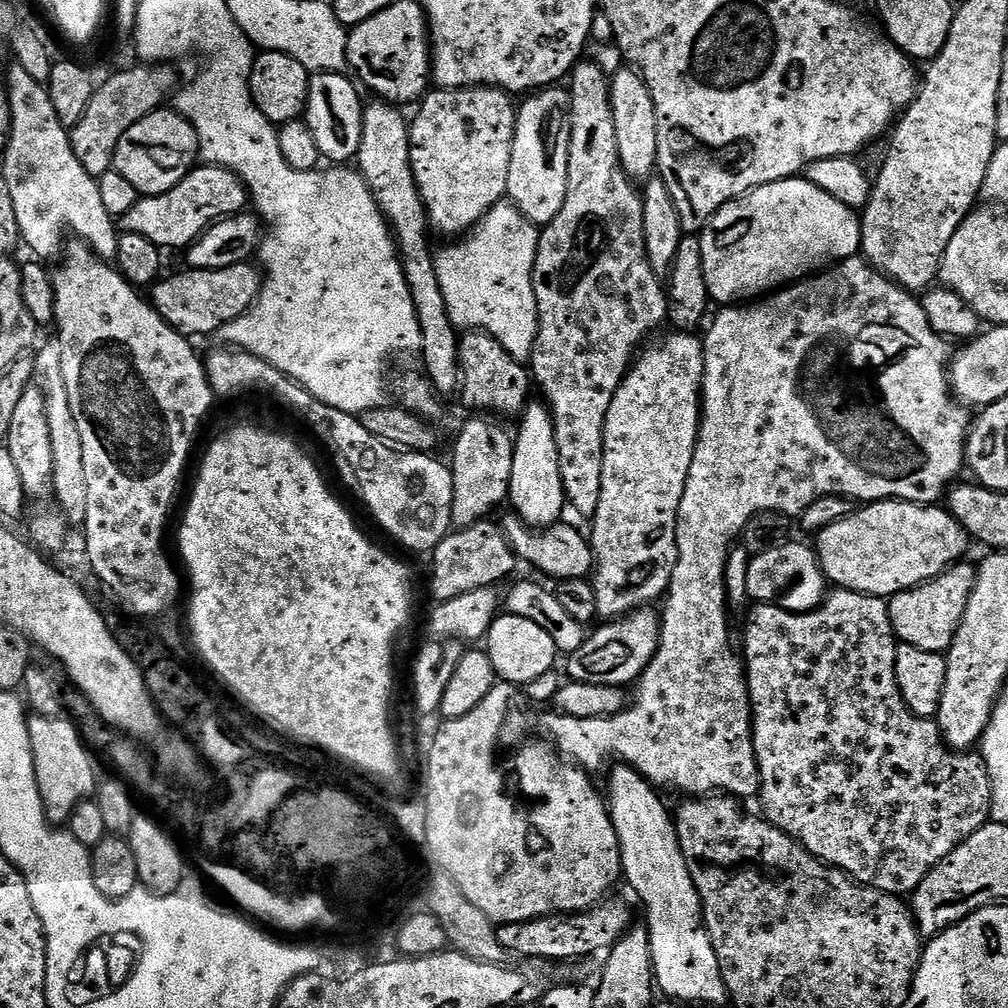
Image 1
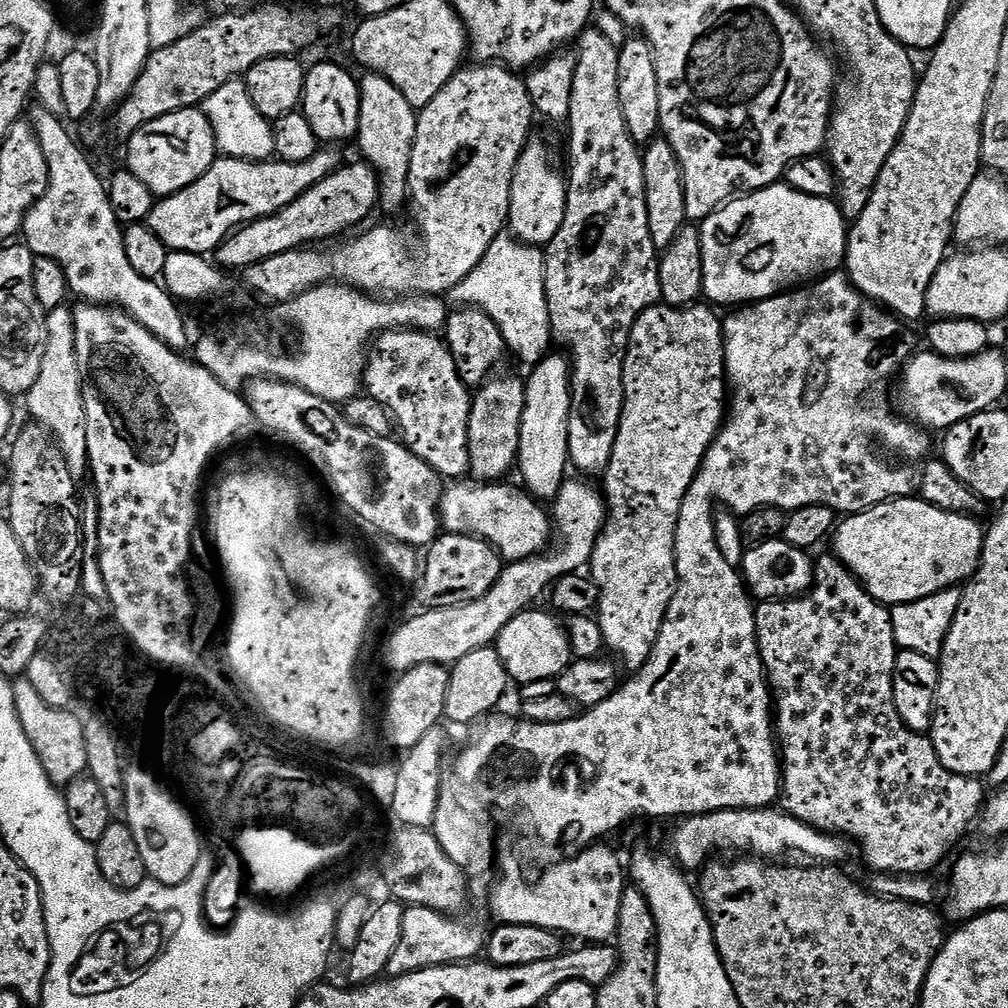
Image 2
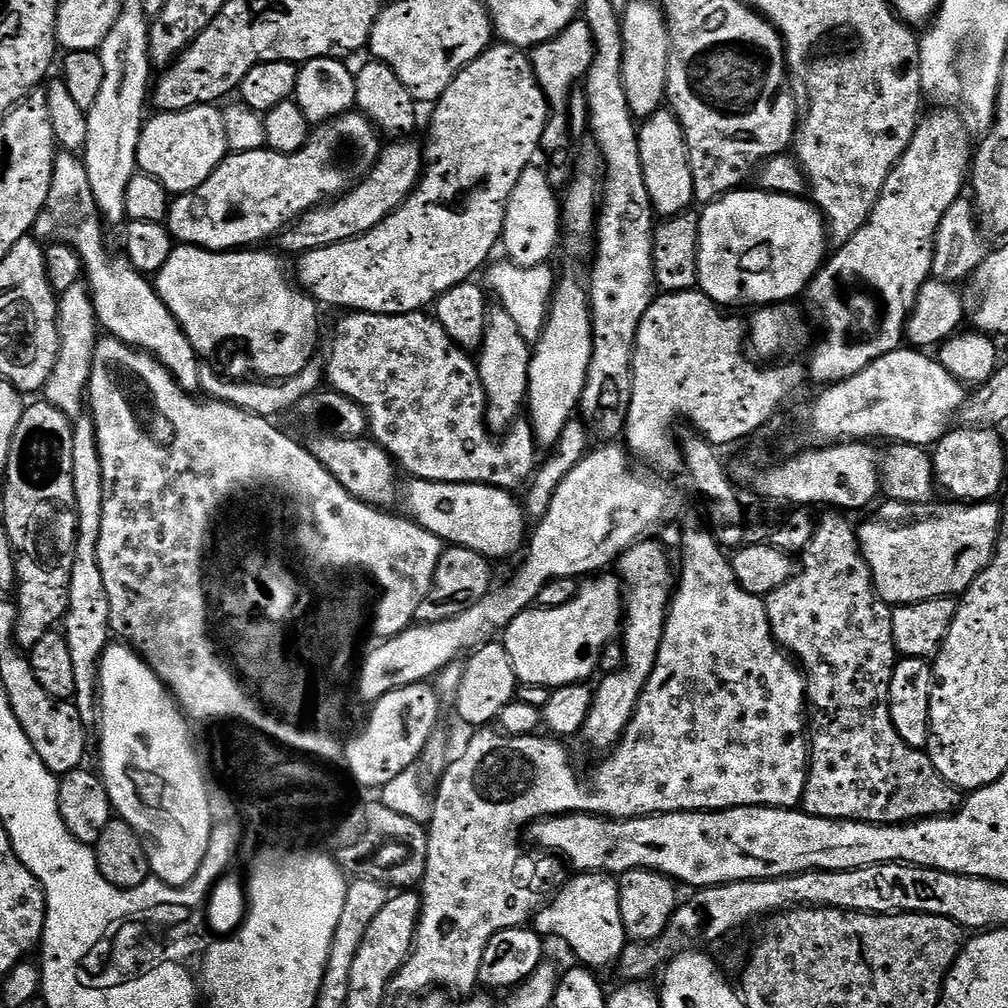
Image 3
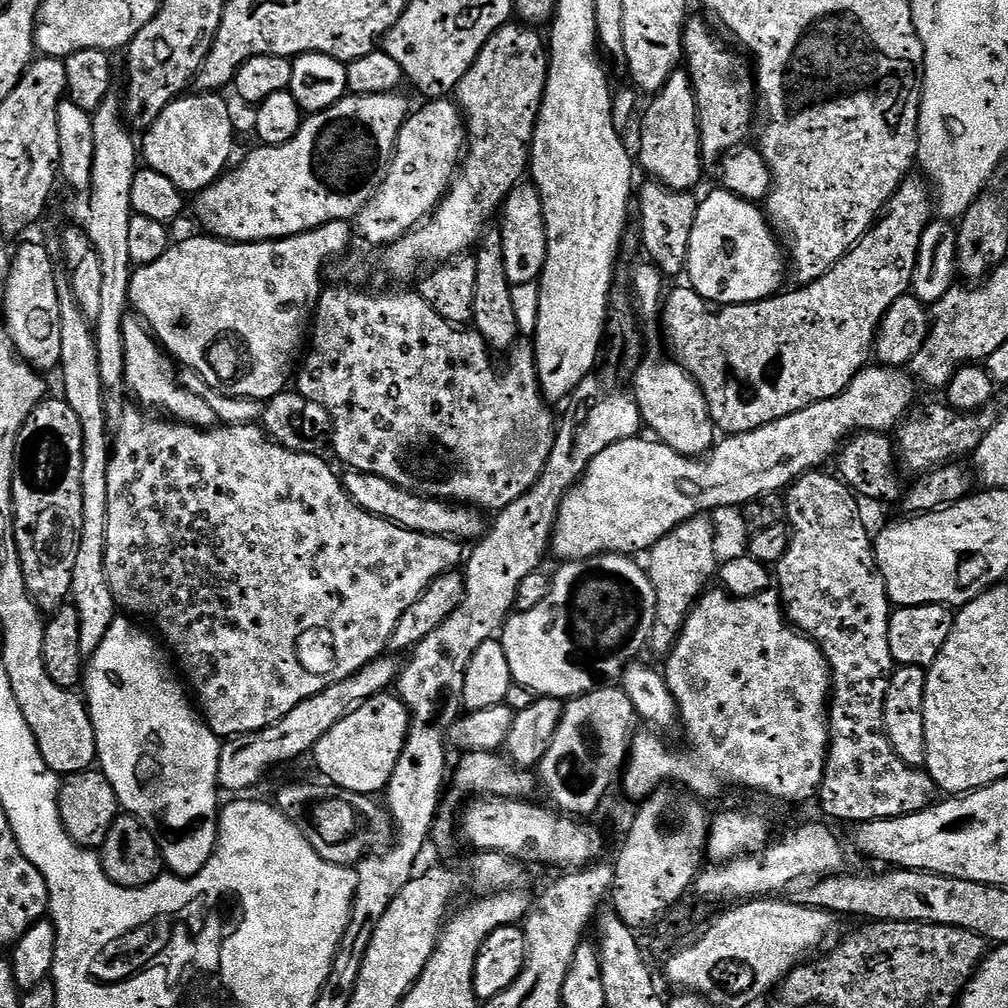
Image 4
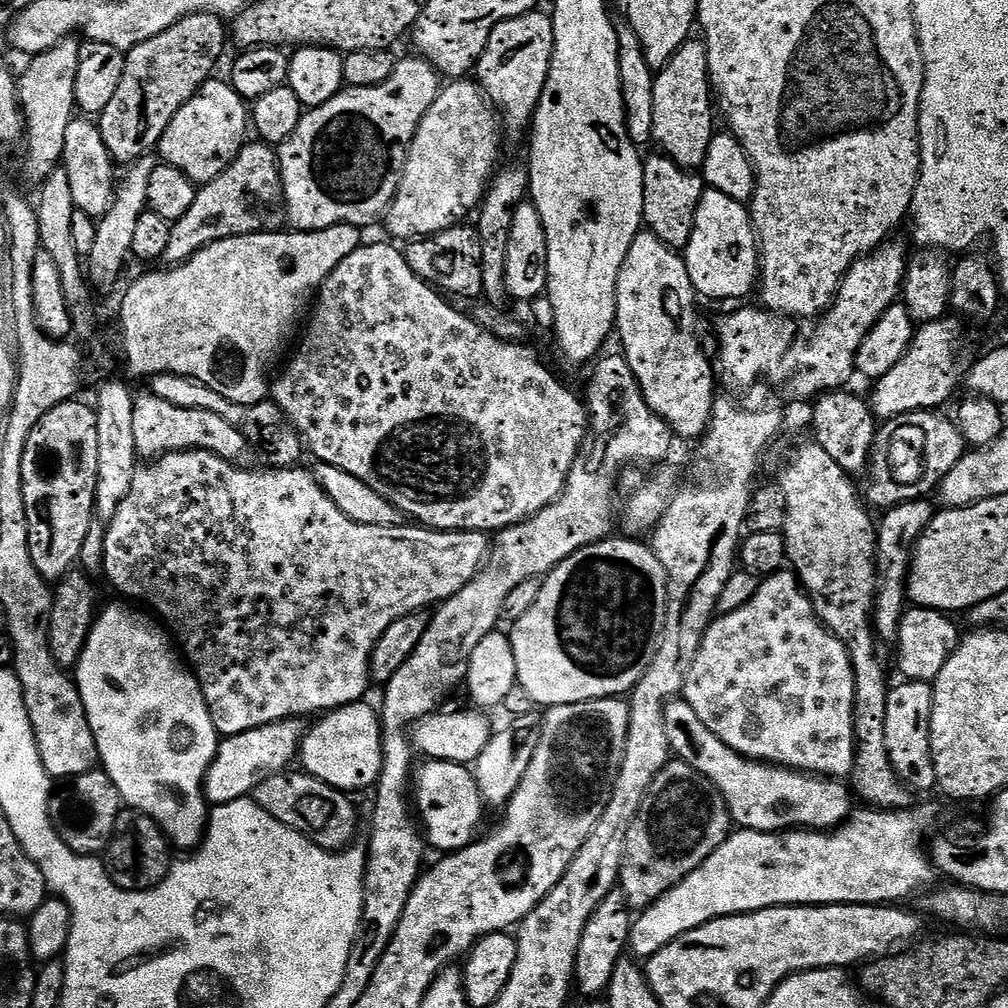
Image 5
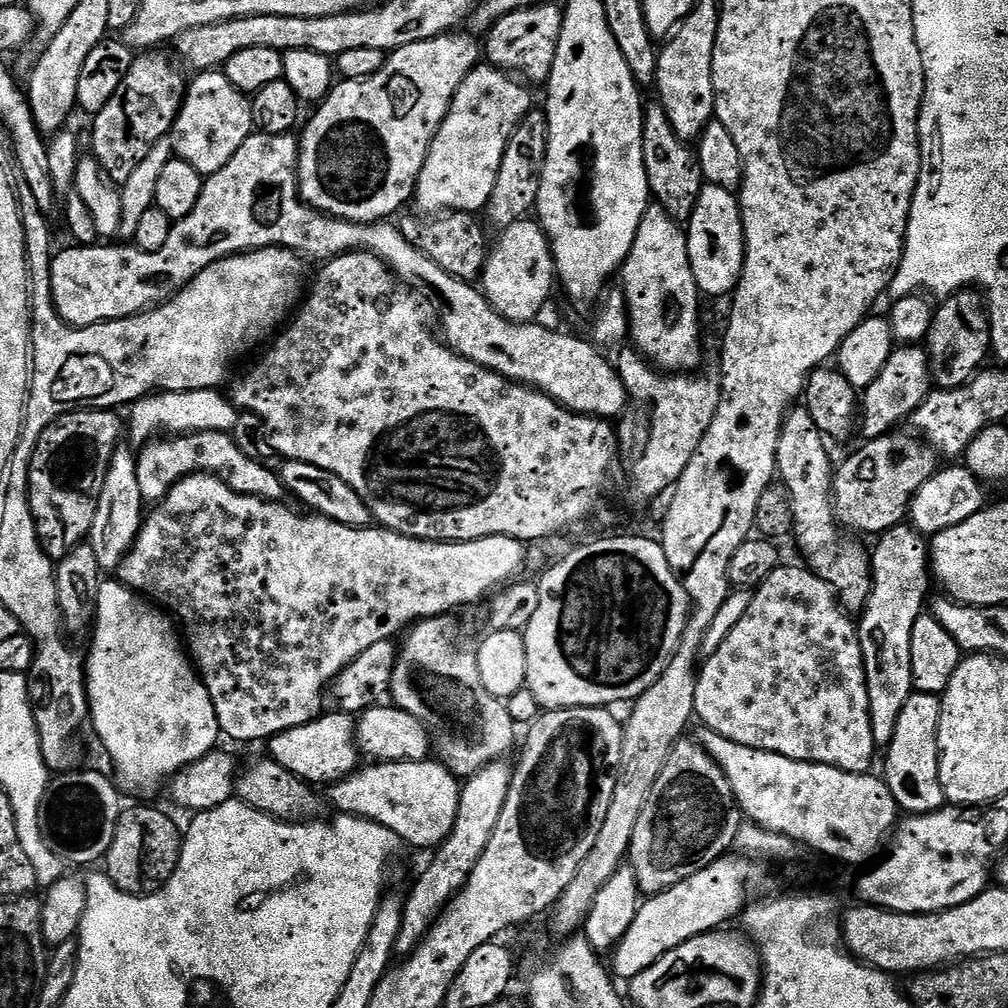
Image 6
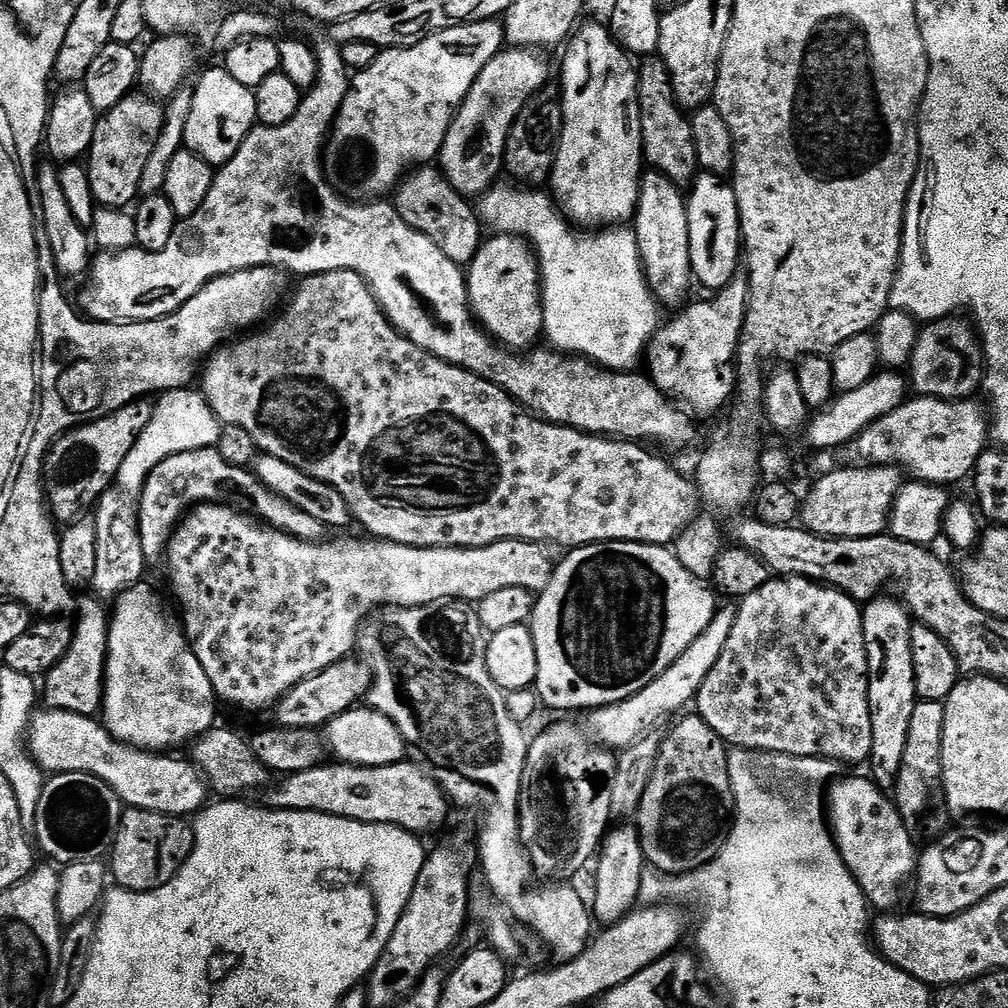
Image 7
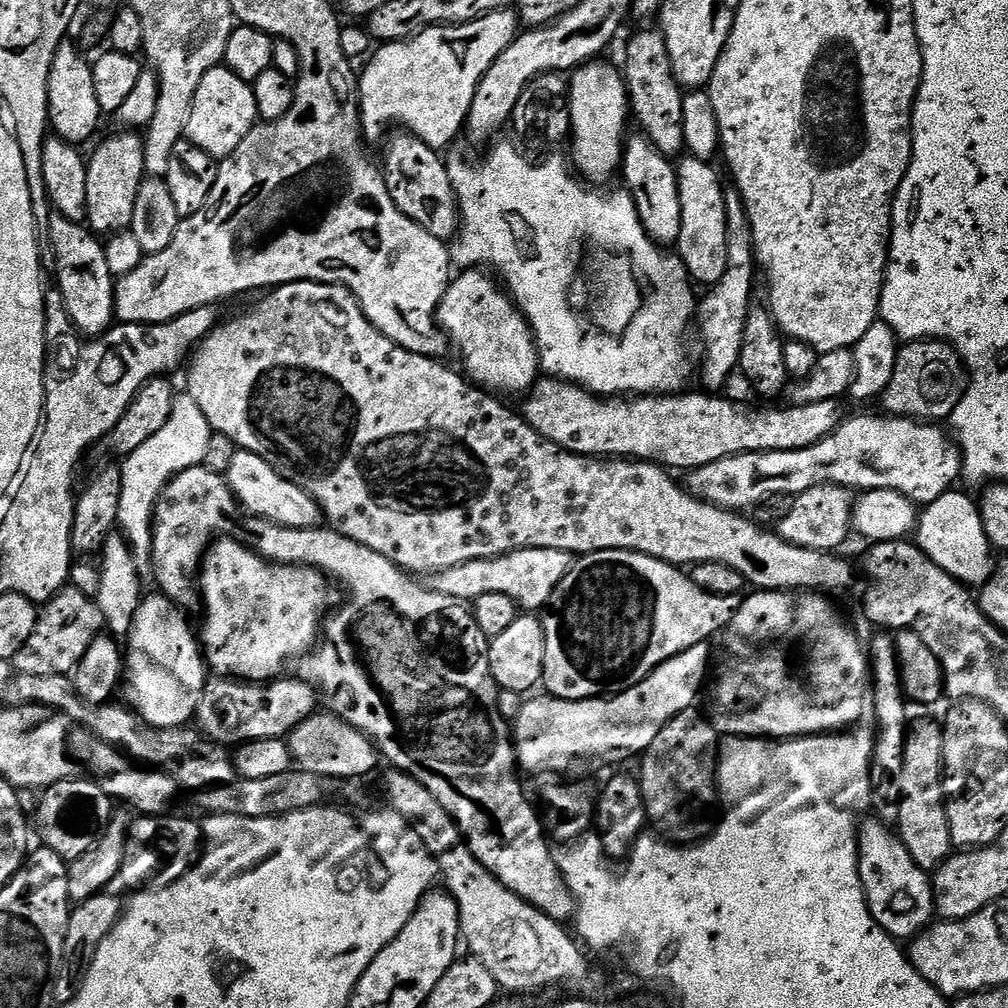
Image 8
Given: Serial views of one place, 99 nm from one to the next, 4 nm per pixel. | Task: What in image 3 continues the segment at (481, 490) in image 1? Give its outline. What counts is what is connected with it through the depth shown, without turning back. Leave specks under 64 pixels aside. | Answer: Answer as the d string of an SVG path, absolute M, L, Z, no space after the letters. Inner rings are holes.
M489 307L484 340L478 349L476 369L482 378L484 391L484 423L493 434L503 434L521 419L528 398L528 375L532 361L533 345L526 342L518 322L510 318L505 308Z

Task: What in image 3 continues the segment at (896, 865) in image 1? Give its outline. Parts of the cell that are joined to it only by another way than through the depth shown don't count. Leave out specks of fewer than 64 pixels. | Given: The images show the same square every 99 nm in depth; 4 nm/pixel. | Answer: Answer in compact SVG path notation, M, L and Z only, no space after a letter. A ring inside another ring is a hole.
M836 510L825 511L825 516L822 515L817 519L816 529L814 530L814 538L804 547L802 555L798 560L798 571L792 575L792 577L785 582L781 588L774 590L764 600L766 606L766 614L768 615L768 622L770 624L770 630L772 636L775 638L777 644L788 653L789 656L793 657L797 664L800 665L804 679L806 681L806 700L816 713L811 713L810 716L810 755L808 758L808 781L804 787L804 799L802 801L803 811L809 812L811 816L821 816L827 820L861 820L864 824L907 824L909 822L915 822L917 820L926 820L934 816L947 816L956 811L962 803L962 792L961 789L956 788L953 784L947 784L946 781L938 774L938 770L932 765L932 760L929 758L927 751L919 748L911 748L906 742L902 742L902 738L898 734L898 730L894 730L894 722L890 718L890 710L888 709L888 695L890 694L890 678L892 677L892 671L896 669L896 662L898 659L898 653L896 651L896 643L894 642L894 630L892 629L892 608L888 605L882 597L877 594L875 588L872 586L872 575L870 574L870 566L866 562L866 558L860 553L860 538L857 529L852 528L852 524L847 520L847 515L841 514Z

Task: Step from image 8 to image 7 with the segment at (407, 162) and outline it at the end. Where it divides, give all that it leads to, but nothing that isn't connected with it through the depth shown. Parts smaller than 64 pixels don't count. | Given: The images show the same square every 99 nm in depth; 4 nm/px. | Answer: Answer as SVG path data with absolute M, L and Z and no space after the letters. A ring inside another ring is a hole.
M420 166L409 171L395 189L395 196L395 210L411 228L426 234L426 238L430 238L430 242L450 258L450 262L461 266L471 264L482 243L482 221L477 209L473 205L471 208L468 205L471 203L454 190L439 167Z

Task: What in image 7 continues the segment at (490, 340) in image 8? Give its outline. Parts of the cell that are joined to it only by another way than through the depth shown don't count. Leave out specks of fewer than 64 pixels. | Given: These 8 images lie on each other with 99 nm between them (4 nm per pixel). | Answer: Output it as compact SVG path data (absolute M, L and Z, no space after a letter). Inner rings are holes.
M496 234L491 238L481 243L478 254L467 265L468 306L476 323L495 343L509 350L531 349L544 330L540 265L533 249L521 237Z

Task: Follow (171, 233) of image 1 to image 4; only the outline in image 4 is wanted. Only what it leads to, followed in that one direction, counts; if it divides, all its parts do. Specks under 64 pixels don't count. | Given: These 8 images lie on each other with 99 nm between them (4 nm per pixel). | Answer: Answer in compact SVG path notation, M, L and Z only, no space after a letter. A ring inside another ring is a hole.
M383 92L382 94L370 94L369 96L358 96L355 94L345 95L343 100L339 100L334 106L330 106L321 112L313 112L300 125L298 134L290 138L288 144L270 144L267 146L256 146L256 149L237 166L225 171L220 179L216 180L210 187L195 197L196 216L200 219L200 224L207 235L218 240L231 240L233 244L257 244L263 240L285 240L287 236L297 236L303 232L309 232L315 228L320 228L330 222L339 220L355 221L357 214L363 210L376 197L382 182L386 182L386 174L392 165L392 156L396 152L396 139L402 130L405 120L410 115L408 100L396 92Z

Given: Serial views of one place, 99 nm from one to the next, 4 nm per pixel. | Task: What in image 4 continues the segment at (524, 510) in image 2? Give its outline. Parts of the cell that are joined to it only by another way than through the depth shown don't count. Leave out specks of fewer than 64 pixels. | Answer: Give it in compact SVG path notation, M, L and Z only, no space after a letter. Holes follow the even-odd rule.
M345 471L342 476L344 491L362 510L388 520L392 524L402 526L406 530L414 530L418 534L446 536L449 540L475 542L486 531L484 520L477 509L467 504L457 504L447 500L432 500L428 496L420 496L416 492L407 492L394 486L385 479L371 476L365 472Z

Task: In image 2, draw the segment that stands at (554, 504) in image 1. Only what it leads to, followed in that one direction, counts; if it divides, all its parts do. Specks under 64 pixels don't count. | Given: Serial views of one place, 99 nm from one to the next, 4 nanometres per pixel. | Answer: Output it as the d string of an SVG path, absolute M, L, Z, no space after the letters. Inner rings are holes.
M545 356L529 371L532 373L527 373L524 385L526 410L522 410L518 473L520 472L521 478L525 480L523 483L527 491L541 502L555 501L570 472L568 419L572 405L572 373L569 361L561 356Z

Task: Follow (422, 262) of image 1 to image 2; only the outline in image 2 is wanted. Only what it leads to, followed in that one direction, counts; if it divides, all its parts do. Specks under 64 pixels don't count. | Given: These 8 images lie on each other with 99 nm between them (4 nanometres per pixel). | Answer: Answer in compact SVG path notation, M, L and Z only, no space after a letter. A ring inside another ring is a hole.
M365 75L365 80L359 81L360 86L360 113L358 114L358 130L355 143L360 144L363 163L374 169L380 177L379 207L388 212L396 212L400 207L409 203L408 175L410 174L410 154L414 154L414 134L416 133L417 109L406 102L406 98L398 91L398 86L381 76Z

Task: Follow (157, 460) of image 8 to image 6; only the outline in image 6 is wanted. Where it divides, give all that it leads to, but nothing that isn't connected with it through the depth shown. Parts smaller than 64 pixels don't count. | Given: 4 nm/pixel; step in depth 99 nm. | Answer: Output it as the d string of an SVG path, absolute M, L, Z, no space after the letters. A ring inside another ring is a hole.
M203 388L200 391L159 391L135 401L130 412L130 440L133 447L144 447L153 439L158 430L166 434L183 434L186 432L227 432L231 433L236 424L238 409L231 399L217 389Z

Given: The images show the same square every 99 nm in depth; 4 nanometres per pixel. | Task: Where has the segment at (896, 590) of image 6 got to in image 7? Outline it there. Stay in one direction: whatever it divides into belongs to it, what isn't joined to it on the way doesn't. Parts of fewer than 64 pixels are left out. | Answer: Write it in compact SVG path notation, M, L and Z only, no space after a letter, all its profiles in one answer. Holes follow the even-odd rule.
M873 598L863 605L862 634L866 646L866 670L868 671L868 701L870 702L870 734L872 745L868 755L867 767L872 767L870 778L880 787L881 792L891 793L896 787L896 778L900 773L902 754L906 752L906 734L910 728L910 714L917 702L914 690L914 658L910 650L910 630L914 623L903 603Z

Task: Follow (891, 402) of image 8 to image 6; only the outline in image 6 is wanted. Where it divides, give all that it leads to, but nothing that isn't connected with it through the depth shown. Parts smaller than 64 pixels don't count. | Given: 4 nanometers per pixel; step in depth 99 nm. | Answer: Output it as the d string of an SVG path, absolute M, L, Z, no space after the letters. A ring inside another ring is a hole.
M961 290L953 296L945 296L939 301L938 307L932 314L932 325L926 337L928 354L928 370L937 389L963 388L977 372L985 367L984 359L990 356L992 346L992 327L988 321L986 300L979 291Z

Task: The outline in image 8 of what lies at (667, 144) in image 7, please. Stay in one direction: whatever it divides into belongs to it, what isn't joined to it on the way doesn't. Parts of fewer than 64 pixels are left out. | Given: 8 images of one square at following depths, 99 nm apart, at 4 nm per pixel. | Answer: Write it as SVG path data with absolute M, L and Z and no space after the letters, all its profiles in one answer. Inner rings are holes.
M653 26L645 32L636 32L632 36L632 41L628 44L628 57L622 63L622 75L624 84L628 87L628 98L630 101L630 112L641 124L643 135L648 141L662 153L663 156L676 158L685 151L684 139L686 130L682 130L682 106L684 105L685 93L682 91L680 83L674 78L674 66L670 62L670 50L666 48L666 38L659 27Z

